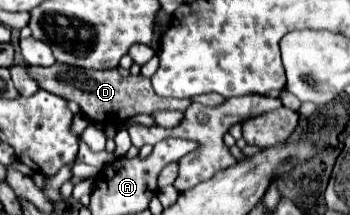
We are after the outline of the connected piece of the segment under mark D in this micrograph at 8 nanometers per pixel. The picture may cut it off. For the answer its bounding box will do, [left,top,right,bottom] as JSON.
[30,64,186,124]

